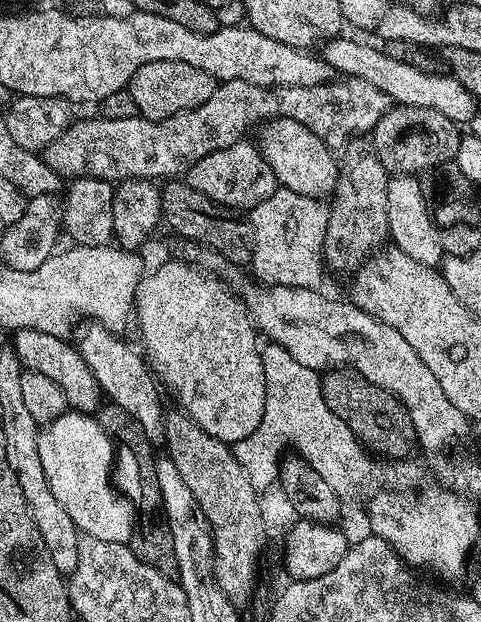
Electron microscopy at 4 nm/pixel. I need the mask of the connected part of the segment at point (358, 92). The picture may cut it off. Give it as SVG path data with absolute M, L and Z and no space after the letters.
M334 77L327 83L319 85L295 85L294 87L260 87L251 85L251 81L227 79L218 82L215 93L203 101L195 109L187 109L183 113L175 113L166 119L142 119L130 113L126 119L81 119L69 124L69 127L43 152L45 163L62 180L72 181L79 178L97 178L116 185L125 179L149 179L169 181L174 177L184 176L195 165L195 161L203 161L207 153L215 153L215 149L227 149L227 145L235 145L246 138L245 135L253 126L264 124L275 118L299 121L299 125L307 125L315 137L319 137L331 149L344 148L345 144L358 137L365 137L373 130L373 126L388 113L391 100L383 89L371 85L356 77Z

